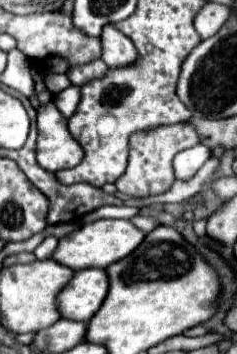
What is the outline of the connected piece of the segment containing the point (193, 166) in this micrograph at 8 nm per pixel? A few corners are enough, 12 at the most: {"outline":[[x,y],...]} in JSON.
{"outline":[[205,145],[175,155],[175,177],[189,181],[207,161]]}

